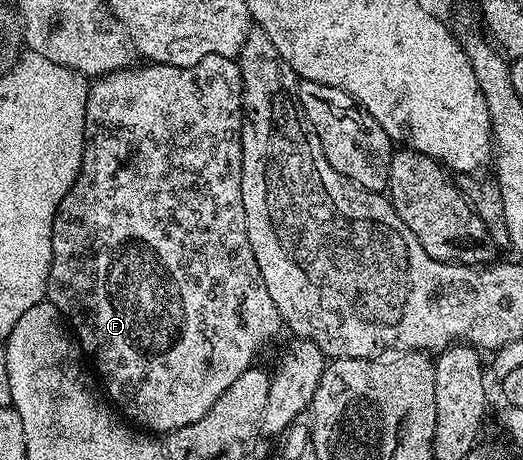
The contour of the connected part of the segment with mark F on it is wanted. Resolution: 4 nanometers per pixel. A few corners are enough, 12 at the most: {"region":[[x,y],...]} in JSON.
{"region":[[238,62],[90,84],[46,298],[170,433],[281,320]]}

